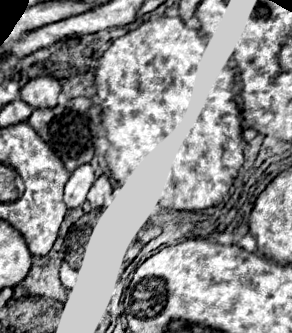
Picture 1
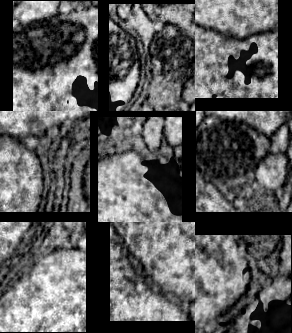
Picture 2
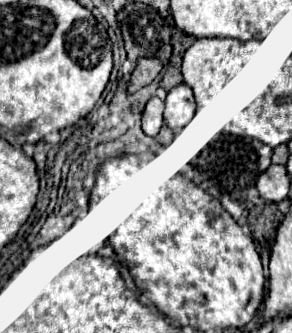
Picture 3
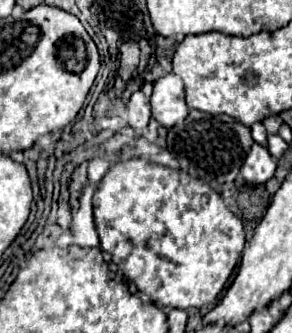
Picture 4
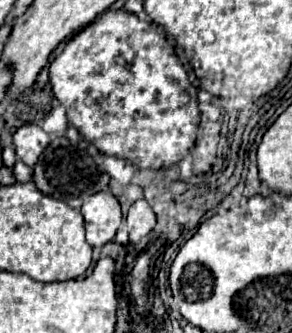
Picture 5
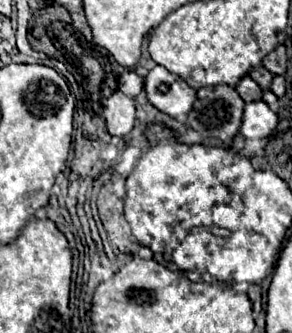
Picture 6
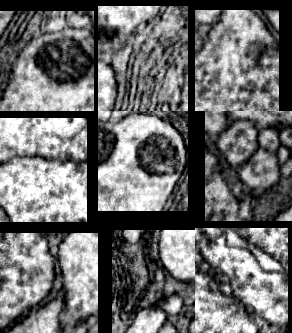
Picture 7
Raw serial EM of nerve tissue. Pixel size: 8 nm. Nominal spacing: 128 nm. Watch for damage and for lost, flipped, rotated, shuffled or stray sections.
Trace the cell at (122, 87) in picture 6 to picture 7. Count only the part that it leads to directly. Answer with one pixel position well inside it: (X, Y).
(173, 305)

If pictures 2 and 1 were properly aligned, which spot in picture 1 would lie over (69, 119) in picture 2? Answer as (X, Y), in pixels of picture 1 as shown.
(208, 244)

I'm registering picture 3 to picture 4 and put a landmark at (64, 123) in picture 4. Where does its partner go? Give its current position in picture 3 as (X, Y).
(71, 119)

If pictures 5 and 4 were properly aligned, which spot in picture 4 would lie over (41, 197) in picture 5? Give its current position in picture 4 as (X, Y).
(232, 112)

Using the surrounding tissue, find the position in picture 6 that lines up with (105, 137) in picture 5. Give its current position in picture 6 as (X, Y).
(206, 164)

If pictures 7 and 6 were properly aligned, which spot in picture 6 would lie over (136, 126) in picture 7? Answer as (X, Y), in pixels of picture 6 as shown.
(2, 85)

